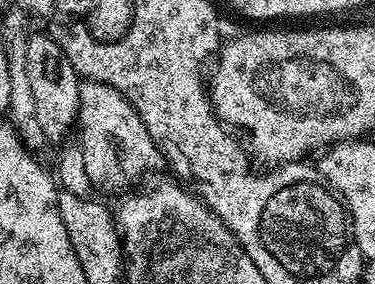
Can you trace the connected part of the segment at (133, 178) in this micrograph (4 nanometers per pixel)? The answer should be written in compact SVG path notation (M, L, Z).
M84 80L80 85L80 115L78 117L78 143L82 150L82 159L86 162L86 174L90 174L90 182L93 189L105 188L108 192L123 193L132 190L138 180L144 180L151 172L165 167L164 157L161 156L158 146L146 134L146 126L142 118L136 113L136 108L118 90L114 90L109 84L103 84L97 80Z

